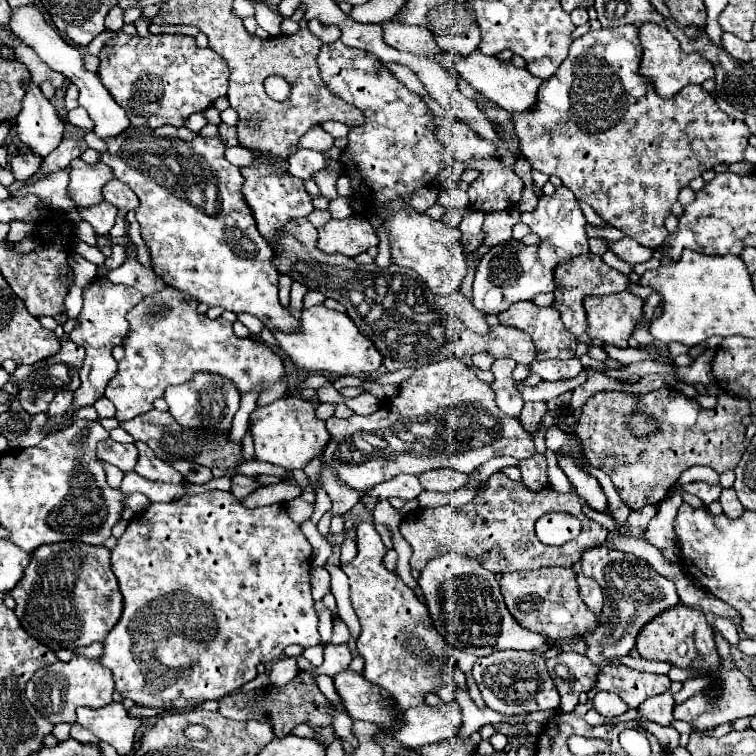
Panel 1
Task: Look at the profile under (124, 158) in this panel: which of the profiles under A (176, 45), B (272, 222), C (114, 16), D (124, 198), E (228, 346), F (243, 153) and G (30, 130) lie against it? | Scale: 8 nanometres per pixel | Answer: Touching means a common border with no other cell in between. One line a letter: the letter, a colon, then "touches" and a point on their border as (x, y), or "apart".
A: touches (157, 127)
B: touches (251, 209)
C: apart
D: touches (131, 189)
E: touches (183, 292)
F: touches (228, 160)
G: apart

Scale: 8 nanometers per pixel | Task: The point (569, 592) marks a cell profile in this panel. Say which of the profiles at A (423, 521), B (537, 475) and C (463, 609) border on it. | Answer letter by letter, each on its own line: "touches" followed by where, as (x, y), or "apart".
A: touches (534, 569)
B: apart
C: touches (515, 618)

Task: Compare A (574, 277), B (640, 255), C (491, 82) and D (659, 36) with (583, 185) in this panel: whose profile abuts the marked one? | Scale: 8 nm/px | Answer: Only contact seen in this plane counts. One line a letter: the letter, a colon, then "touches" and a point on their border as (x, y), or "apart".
A: apart
B: touches (639, 243)
C: touches (535, 104)
D: touches (648, 79)

